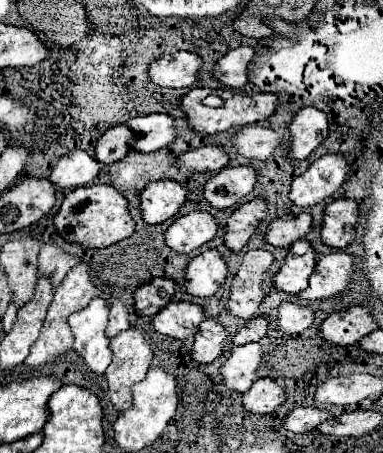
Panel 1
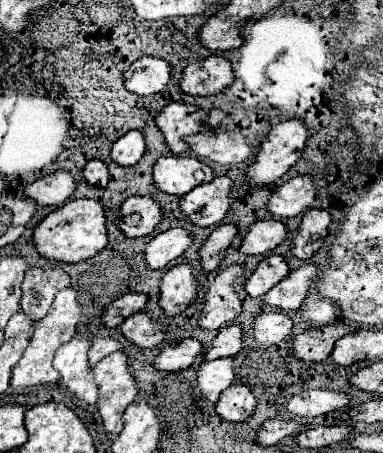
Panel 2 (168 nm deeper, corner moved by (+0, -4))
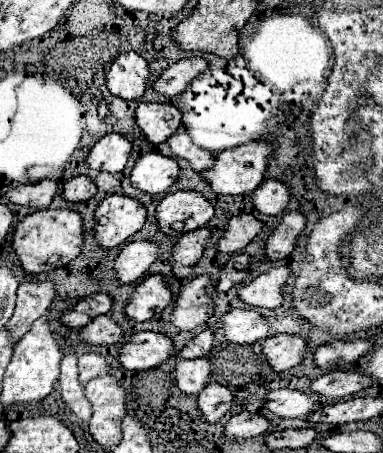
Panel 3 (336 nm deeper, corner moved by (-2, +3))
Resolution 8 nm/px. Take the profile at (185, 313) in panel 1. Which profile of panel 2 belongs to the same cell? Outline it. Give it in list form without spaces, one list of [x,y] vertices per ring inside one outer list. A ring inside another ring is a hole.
[[[142,311],[128,317],[118,329],[138,347],[156,347],[164,341],[168,327],[160,325],[156,319],[152,319],[150,313]]]

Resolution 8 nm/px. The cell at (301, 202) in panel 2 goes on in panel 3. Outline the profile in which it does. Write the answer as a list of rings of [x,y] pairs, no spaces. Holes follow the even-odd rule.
[[[264,180],[260,184],[260,188],[256,188],[256,192],[250,194],[252,196],[252,204],[258,212],[266,214],[266,216],[278,216],[280,212],[284,212],[288,200],[290,200],[290,190],[286,184],[278,182],[278,180]]]

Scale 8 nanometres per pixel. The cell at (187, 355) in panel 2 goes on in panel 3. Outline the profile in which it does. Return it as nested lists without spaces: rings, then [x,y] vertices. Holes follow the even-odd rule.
[[[136,332],[118,350],[126,370],[152,370],[174,354],[172,340],[158,332]]]

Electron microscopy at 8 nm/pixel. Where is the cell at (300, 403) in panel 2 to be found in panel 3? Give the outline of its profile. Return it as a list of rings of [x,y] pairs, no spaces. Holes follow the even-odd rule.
[[[272,390],[264,398],[264,408],[278,418],[306,418],[316,408],[316,398],[298,390]]]

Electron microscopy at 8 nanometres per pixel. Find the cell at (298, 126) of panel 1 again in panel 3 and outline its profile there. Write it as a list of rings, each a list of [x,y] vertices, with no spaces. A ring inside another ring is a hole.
[[[252,142],[252,144],[232,148],[232,150],[224,150],[216,154],[214,166],[208,170],[202,170],[200,176],[210,184],[214,194],[250,194],[264,180],[266,160],[270,152],[272,152],[272,146],[268,142]]]

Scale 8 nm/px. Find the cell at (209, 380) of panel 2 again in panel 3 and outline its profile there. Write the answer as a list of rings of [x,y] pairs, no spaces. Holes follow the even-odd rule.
[[[194,358],[182,360],[176,364],[176,386],[182,394],[196,396],[208,384],[210,378],[210,360],[208,358]]]

